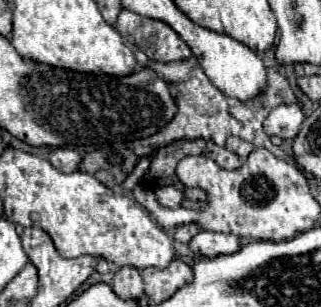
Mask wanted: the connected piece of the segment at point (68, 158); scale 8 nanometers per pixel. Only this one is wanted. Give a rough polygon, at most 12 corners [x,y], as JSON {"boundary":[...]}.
{"boundary":[[53,148],[49,160],[69,174],[79,168],[81,154],[73,148]]}

